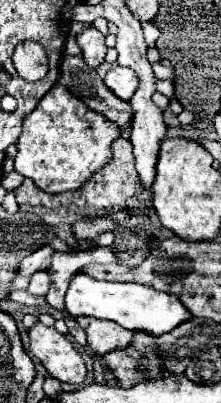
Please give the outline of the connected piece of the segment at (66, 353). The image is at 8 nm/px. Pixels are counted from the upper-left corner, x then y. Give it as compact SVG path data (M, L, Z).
M35 323L29 329L29 351L61 383L81 385L87 369L73 343L55 327Z

